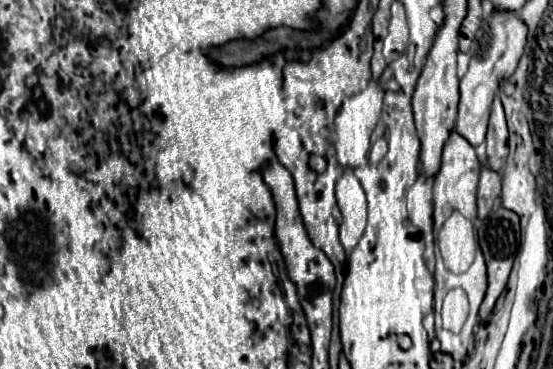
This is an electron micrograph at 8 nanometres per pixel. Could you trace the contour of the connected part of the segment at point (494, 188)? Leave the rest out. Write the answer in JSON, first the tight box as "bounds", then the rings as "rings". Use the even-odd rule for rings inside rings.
{"bounds":[477,166,501,218],"rings":[[[481,166],[481,178],[479,178],[479,192],[477,192],[477,208],[479,218],[485,218],[493,206],[493,200],[501,194],[501,174]]]}

